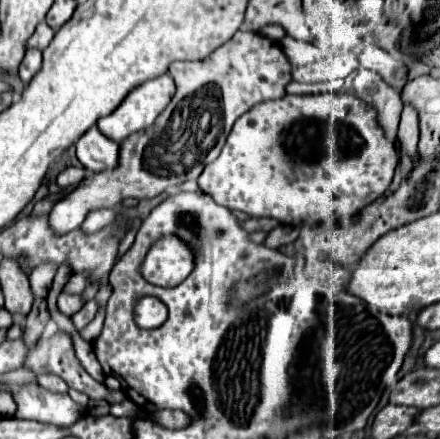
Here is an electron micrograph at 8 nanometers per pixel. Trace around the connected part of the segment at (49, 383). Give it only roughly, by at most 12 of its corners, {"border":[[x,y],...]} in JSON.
{"border":[[54,374],[38,376],[38,384],[50,392],[66,394],[68,384]]}

